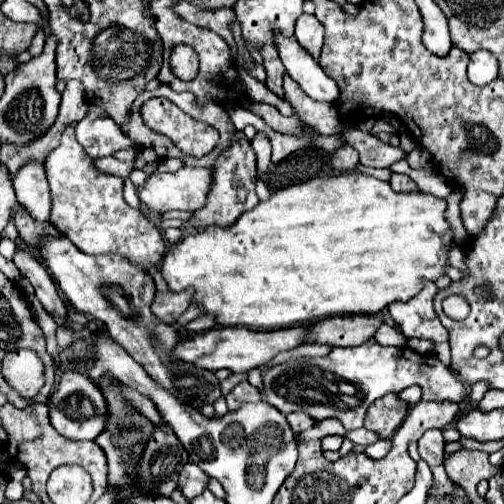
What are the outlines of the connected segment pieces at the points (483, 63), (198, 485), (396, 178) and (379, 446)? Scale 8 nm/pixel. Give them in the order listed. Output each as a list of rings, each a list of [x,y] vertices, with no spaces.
[[[476,51],[470,55],[468,79],[474,85],[488,85],[498,77],[498,63],[490,51]]]
[[[188,463],[188,465],[184,465],[184,469],[180,473],[178,487],[182,489],[182,493],[188,499],[194,499],[196,495],[200,495],[208,487],[208,479],[210,477],[200,467],[196,467],[194,463]]]
[[[392,173],[390,185],[394,191],[418,191],[416,183],[408,175],[402,175],[402,173]]]
[[[380,439],[380,441],[372,443],[372,445],[368,445],[368,447],[366,447],[366,453],[368,453],[372,459],[382,459],[390,449],[392,449],[392,441],[390,441],[390,439]]]

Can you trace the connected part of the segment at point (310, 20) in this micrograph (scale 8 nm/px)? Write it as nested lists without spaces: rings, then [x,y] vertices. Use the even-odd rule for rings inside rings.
[[[300,15],[296,21],[296,39],[314,55],[314,59],[320,57],[320,49],[324,43],[324,27],[314,15]]]

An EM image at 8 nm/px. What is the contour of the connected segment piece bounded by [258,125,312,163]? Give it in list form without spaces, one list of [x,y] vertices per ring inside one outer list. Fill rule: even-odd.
[[[264,125],[262,131],[258,131],[258,133],[264,133],[272,143],[272,163],[280,163],[282,159],[292,155],[294,151],[308,149],[312,145],[312,131],[304,131],[302,137],[296,137],[296,135],[274,131],[268,125]]]

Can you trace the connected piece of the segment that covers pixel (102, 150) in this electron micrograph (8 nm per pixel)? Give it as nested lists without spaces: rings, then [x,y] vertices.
[[[90,105],[86,117],[76,125],[76,139],[92,159],[108,157],[114,151],[132,147],[132,141],[120,131],[108,113],[96,105]]]

